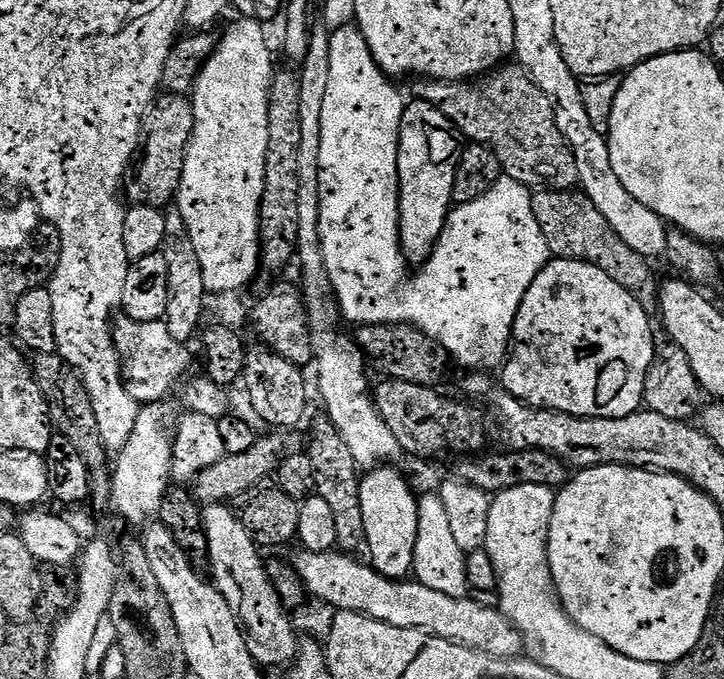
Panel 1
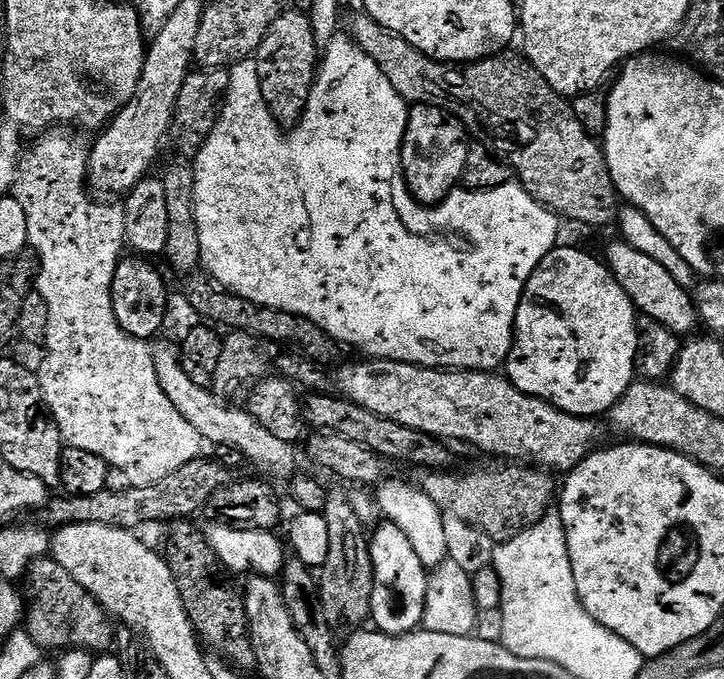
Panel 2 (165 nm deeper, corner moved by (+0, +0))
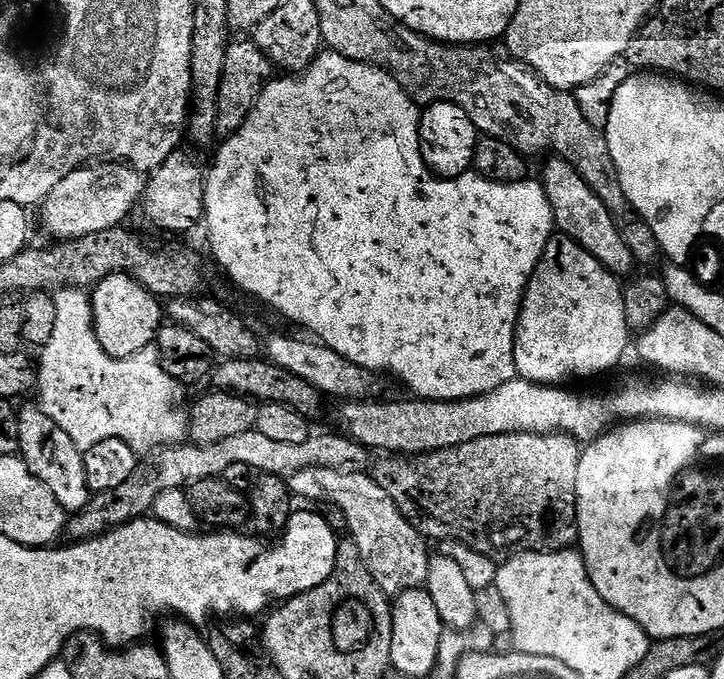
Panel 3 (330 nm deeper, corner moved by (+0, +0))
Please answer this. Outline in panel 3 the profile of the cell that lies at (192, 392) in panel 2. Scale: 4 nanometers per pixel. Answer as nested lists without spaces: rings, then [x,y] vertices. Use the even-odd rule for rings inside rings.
[[[304,468],[287,477],[286,483],[293,497],[301,496],[304,500],[325,500],[337,508],[339,515],[348,520],[347,531],[350,539],[358,546],[358,554],[362,562],[366,562],[366,570],[378,582],[382,591],[395,598],[411,588],[421,587],[428,579],[428,562],[425,537],[415,532],[402,518],[398,506],[378,486],[371,475],[363,472],[339,472],[325,468]]]

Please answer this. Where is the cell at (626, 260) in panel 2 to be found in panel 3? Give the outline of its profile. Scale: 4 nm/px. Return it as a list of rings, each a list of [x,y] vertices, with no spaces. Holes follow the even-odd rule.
[[[559,158],[545,160],[548,161],[544,164],[542,183],[546,198],[550,202],[556,228],[574,242],[578,242],[582,250],[598,258],[598,262],[602,262],[604,271],[612,273],[617,278],[631,277],[634,267],[632,255],[630,250],[626,250],[626,242],[622,242],[616,229],[616,221],[606,210],[602,198],[598,198],[598,194],[590,190],[590,186],[578,175],[574,166]]]

